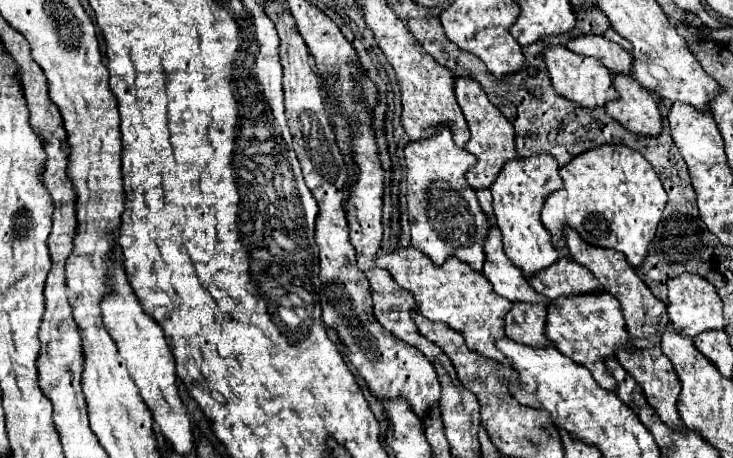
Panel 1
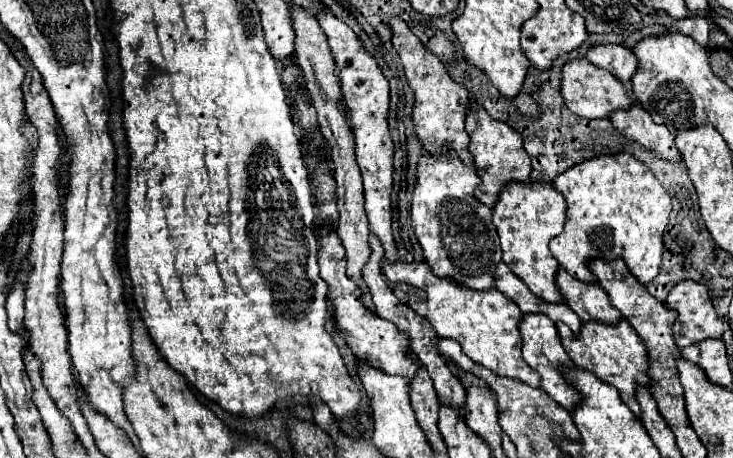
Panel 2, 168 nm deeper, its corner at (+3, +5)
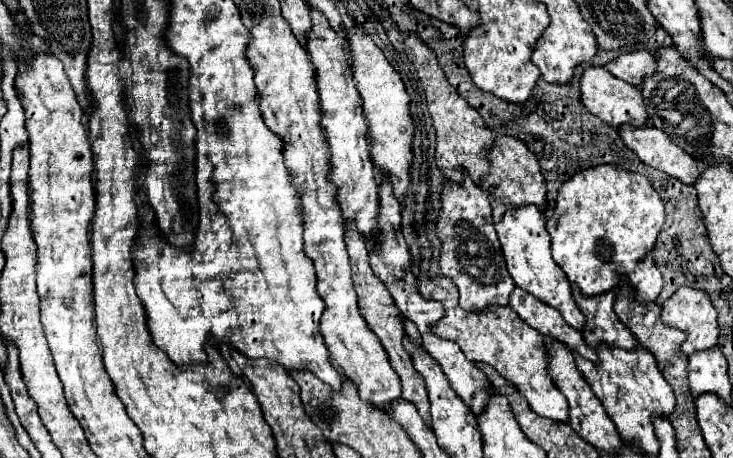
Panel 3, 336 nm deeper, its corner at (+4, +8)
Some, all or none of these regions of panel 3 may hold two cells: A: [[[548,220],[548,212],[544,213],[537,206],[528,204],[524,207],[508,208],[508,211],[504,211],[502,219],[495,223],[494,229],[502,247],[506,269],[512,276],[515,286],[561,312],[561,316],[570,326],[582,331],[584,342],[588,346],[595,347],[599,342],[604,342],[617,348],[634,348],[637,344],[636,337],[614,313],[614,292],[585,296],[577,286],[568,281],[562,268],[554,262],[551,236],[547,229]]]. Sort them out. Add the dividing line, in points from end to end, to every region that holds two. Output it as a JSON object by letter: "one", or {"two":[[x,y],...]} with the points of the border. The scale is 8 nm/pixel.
{"A":{"two":[[572,284],[570,286],[571,295],[585,320],[582,330]]}}

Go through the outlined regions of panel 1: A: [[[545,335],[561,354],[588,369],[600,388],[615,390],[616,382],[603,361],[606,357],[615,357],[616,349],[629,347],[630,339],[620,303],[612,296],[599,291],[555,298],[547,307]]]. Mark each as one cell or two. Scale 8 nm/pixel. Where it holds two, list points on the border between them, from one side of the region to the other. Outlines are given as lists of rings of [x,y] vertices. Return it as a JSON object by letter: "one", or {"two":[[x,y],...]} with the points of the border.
{"A":"one"}

